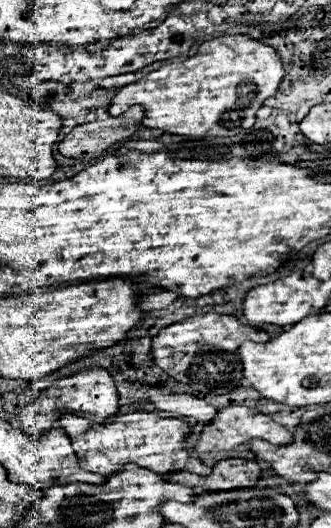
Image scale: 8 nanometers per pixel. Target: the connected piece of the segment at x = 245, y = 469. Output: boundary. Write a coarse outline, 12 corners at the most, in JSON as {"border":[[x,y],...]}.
{"border":[[225,459],[209,477],[183,471],[165,479],[197,493],[255,487],[257,461]]}

